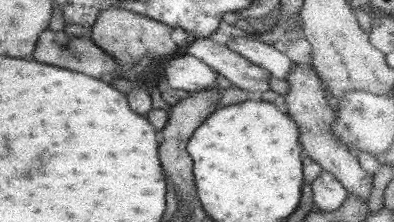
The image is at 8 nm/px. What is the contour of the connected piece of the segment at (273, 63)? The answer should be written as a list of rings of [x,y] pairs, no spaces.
[[[245,36],[228,37],[226,48],[245,56],[250,63],[266,68],[269,74],[276,79],[285,79],[289,74],[292,62],[283,54],[280,47],[270,47],[260,43],[255,38]]]

